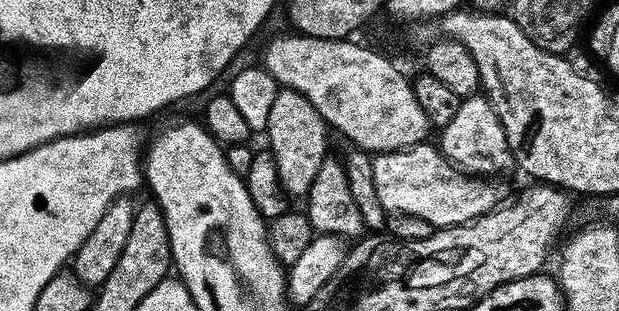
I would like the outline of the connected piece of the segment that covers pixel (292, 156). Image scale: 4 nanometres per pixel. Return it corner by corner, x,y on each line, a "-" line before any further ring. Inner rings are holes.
282,89
276,95
276,103
272,107
272,115
268,118
268,127
264,130
265,136
270,136
269,152
274,154
282,188
291,198
309,198
312,183
316,183
316,175
320,175
320,167
328,159
326,148
330,141
326,138
328,126
326,120
312,107
312,103
291,89

